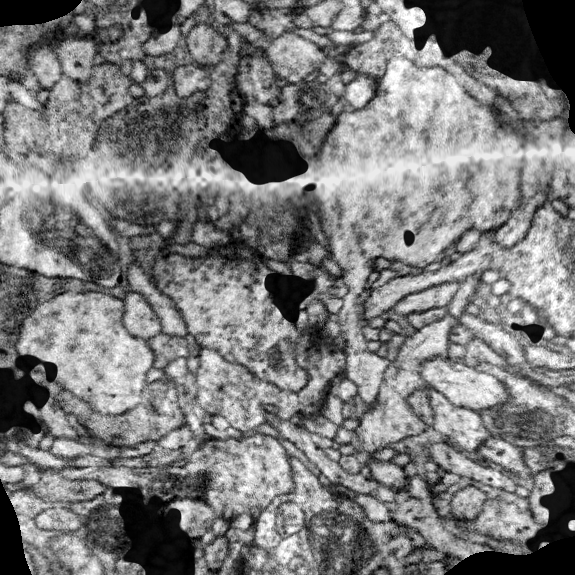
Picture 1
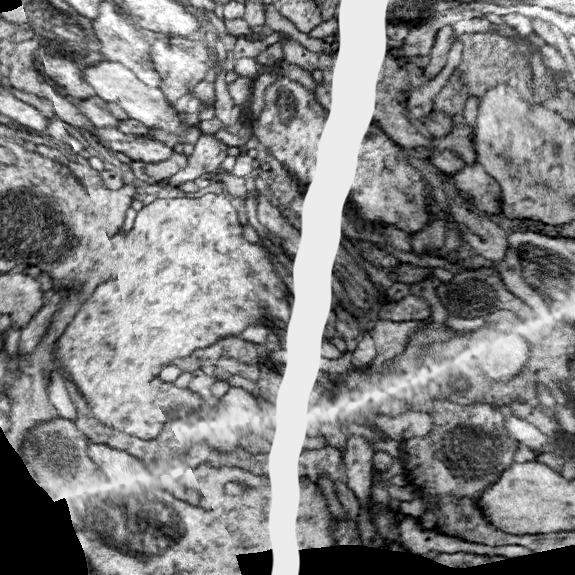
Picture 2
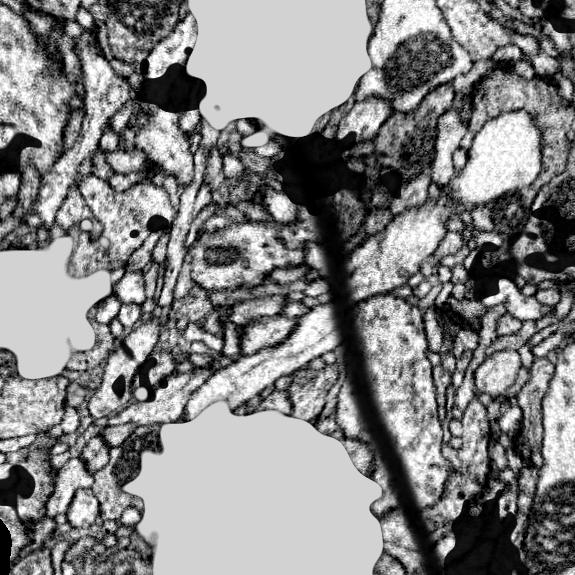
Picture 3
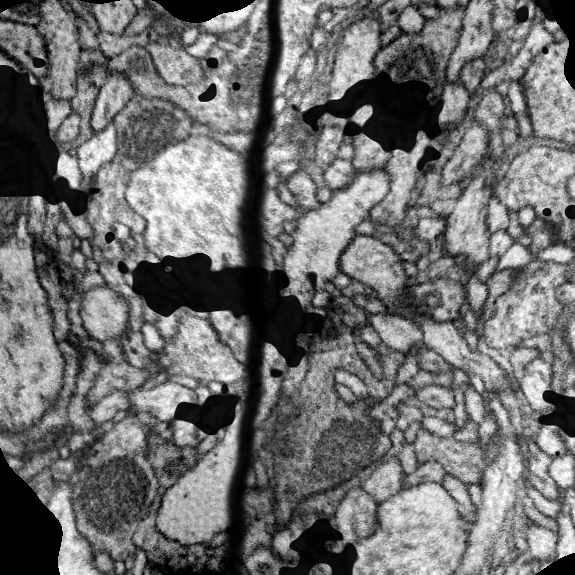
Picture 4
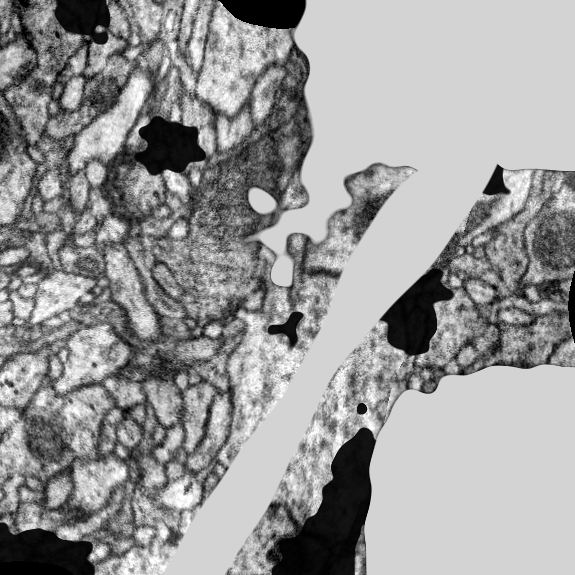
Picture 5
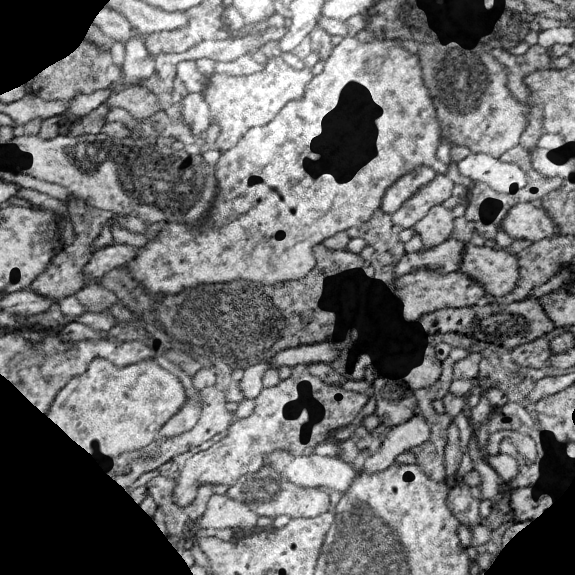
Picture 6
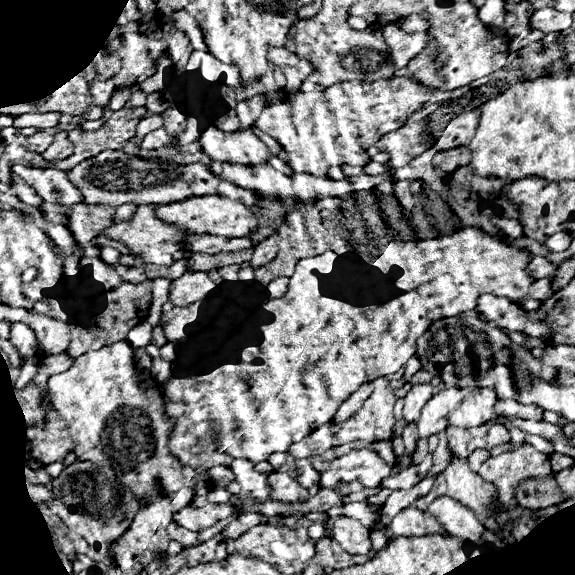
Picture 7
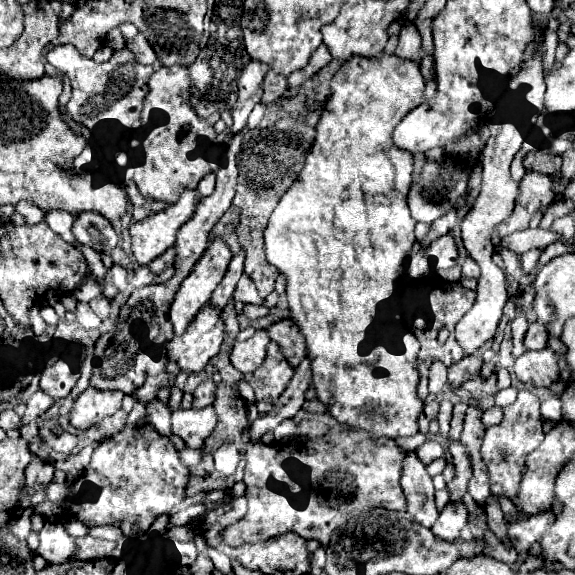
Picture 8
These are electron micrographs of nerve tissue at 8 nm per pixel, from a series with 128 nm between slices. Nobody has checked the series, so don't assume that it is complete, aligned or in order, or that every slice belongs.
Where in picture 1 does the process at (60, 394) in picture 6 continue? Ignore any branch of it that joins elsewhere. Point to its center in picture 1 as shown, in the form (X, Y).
(78, 339)

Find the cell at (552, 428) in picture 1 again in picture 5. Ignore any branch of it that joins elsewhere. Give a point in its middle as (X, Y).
(40, 446)

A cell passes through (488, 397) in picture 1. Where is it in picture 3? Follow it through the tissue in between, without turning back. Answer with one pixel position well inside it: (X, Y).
(506, 154)

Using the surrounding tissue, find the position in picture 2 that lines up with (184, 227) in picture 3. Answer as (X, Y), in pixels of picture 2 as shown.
(299, 51)

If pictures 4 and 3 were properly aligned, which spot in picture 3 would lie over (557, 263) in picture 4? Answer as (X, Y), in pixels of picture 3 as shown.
(95, 259)

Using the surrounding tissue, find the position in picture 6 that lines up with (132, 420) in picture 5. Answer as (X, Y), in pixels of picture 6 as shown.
(483, 234)

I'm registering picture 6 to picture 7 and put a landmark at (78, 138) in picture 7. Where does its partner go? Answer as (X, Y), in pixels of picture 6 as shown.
(537, 361)

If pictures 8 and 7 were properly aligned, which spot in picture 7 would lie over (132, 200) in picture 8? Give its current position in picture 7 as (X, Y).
(261, 115)

